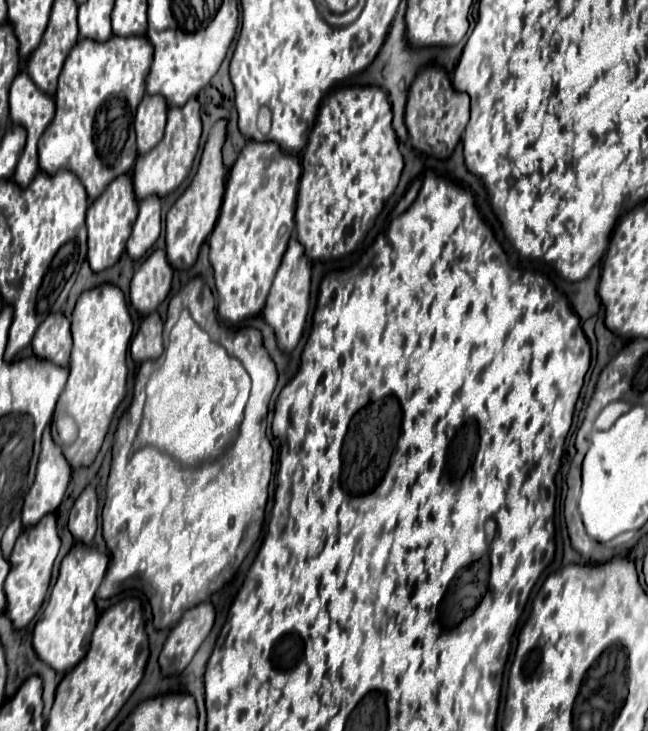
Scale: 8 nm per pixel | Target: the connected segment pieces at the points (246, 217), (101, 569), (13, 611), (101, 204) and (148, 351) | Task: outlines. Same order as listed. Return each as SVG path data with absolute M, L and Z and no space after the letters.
M250 140L244 146L236 164L230 168L220 218L208 240L210 264L214 268L214 280L216 280L216 292L218 292L218 314L222 320L242 322L262 312L272 280L276 276L280 260L292 236L300 174L302 174L302 166L296 156L282 152L278 144L274 142L254 142L254 140Z
M76 544L70 550L70 554L66 554L66 558L62 560L60 576L52 588L42 618L34 626L34 640L32 640L38 658L46 660L46 664L50 664L50 668L54 668L58 674L66 674L88 652L90 636L98 622L94 594L104 578L106 566L108 566L108 558L84 544Z
M54 514L44 516L32 528L24 528L24 532L18 536L12 556L10 556L10 574L4 582L6 614L12 620L14 628L24 628L40 610L48 584L50 584L50 572L52 572L52 564L58 556L58 550L60 550L60 538L58 538Z
M118 176L106 190L104 194L94 200L87 210L86 214L86 227L87 227L87 261L90 268L94 272L102 272L110 266L114 266L124 248L126 248L126 240L132 232L132 224L138 216L138 200L134 196L134 188L132 188L132 180L130 176Z
M154 312L142 320L140 330L134 336L132 346L130 346L130 354L136 364L140 364L144 360L158 360L162 356L162 352L164 352L162 326L164 326L164 322L158 316L158 312Z

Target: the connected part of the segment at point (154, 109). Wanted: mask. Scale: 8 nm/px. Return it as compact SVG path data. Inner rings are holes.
M144 96L144 100L138 106L136 112L136 142L138 142L138 154L150 152L164 136L166 128L166 114L168 104L162 96Z

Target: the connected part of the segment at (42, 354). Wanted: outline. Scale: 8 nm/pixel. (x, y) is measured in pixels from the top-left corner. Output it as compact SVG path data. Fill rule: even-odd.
M62 312L50 314L32 340L34 356L48 360L56 366L66 368L72 350L72 336L70 336L70 322L64 318Z

